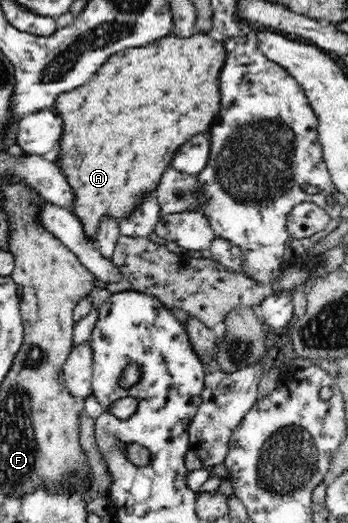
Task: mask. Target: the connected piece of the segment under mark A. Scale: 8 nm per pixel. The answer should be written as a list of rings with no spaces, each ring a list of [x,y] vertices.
[[[199,32],[190,38],[171,34],[148,46],[129,48],[109,57],[87,84],[56,98],[53,110],[63,119],[56,162],[74,194],[70,209],[83,222],[88,238],[95,239],[103,216],[117,221],[129,216],[145,194],[155,192],[175,152],[189,138],[209,131],[215,123],[220,113],[220,74],[227,56],[221,42]]]

